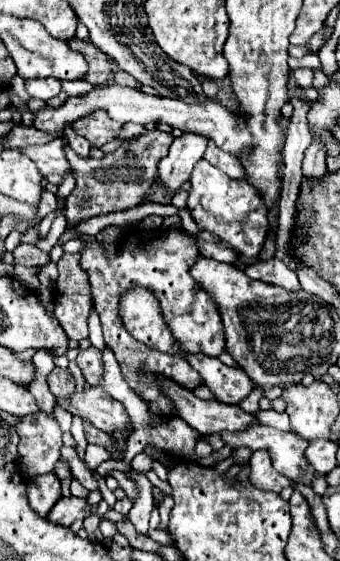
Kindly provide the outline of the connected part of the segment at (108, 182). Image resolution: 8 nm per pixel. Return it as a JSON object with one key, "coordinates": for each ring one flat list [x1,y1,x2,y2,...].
{"coordinates":[[162,130,144,132,134,142,120,146,118,150,106,154,102,160,82,158,66,144,64,150,74,168,74,176,76,176,76,188,66,198,66,206,64,206,64,216,66,216,68,226,76,226,92,216,138,206,138,202,148,192,148,188,158,172,156,164,160,162,160,158,164,158,168,154,172,140,174,140,174,134,170,134,170,132,168,134]]}

